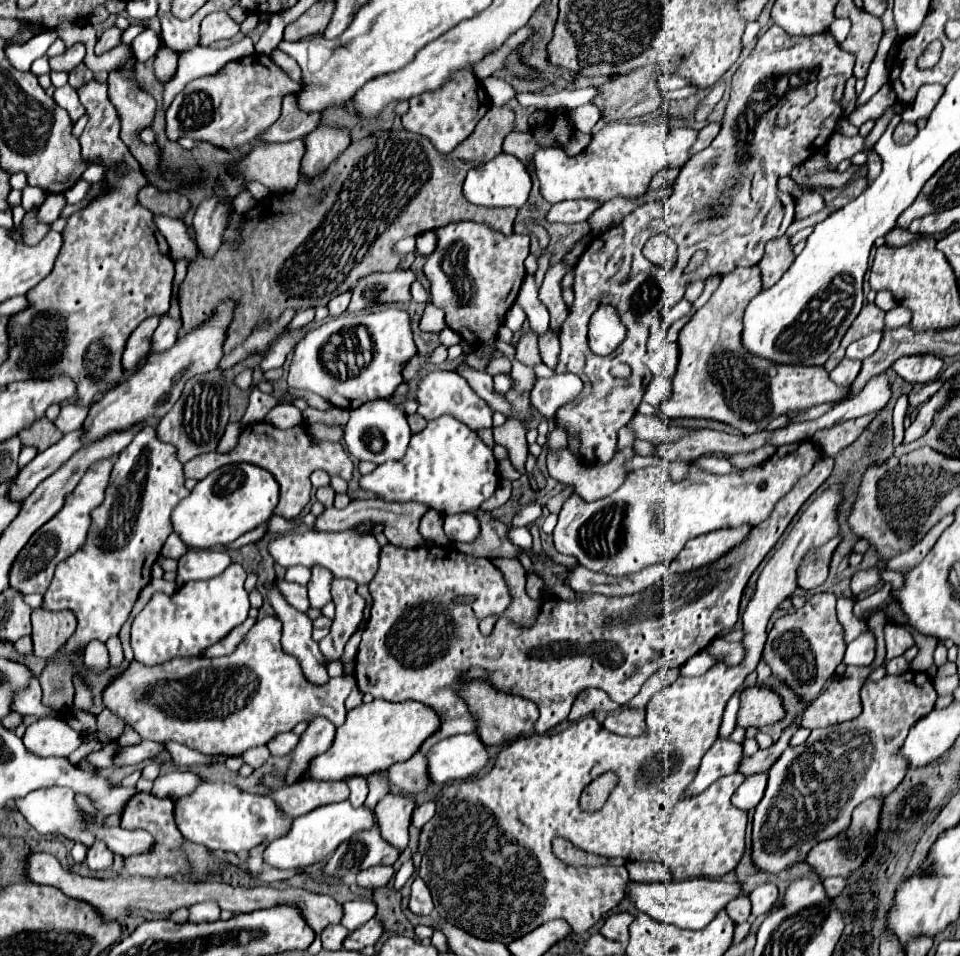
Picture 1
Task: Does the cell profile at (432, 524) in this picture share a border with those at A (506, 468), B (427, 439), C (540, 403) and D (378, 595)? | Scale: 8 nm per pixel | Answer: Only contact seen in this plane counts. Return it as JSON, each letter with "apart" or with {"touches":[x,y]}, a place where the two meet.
{"A":"apart","B":{"touches":[435,510]},"C":"apart","D":{"touches":[437,544]}}

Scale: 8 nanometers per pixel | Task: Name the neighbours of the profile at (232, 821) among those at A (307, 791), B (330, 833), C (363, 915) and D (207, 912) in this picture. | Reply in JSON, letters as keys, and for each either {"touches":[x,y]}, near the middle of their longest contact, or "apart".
{"A":{"touches":[280,808]},"B":{"touches":[284,834]},"C":"apart","D":"apart"}

